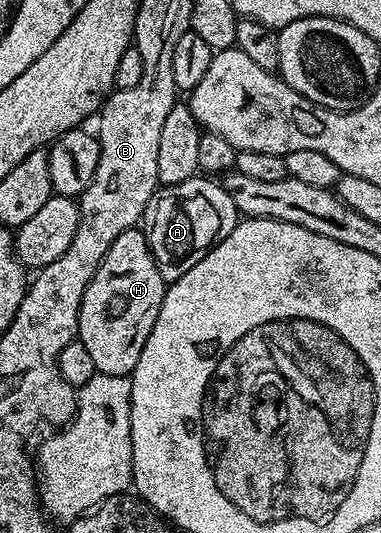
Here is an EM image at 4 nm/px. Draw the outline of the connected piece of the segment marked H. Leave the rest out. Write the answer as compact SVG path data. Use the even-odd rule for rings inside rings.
M143 229L122 232L122 236L110 244L110 252L106 252L98 272L94 272L94 280L90 280L78 312L78 340L86 344L96 373L131 375L138 356L142 356L142 348L146 348L150 328L154 328L154 320L158 320L165 289Z

